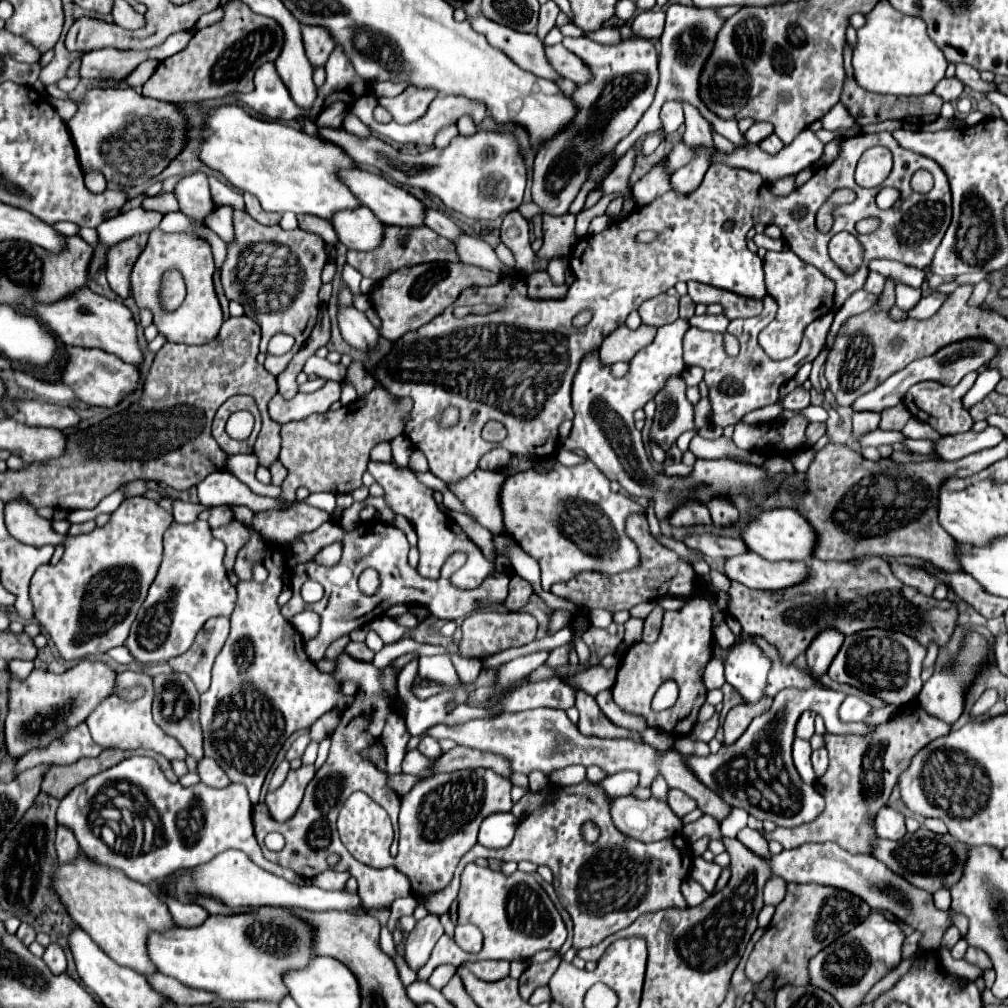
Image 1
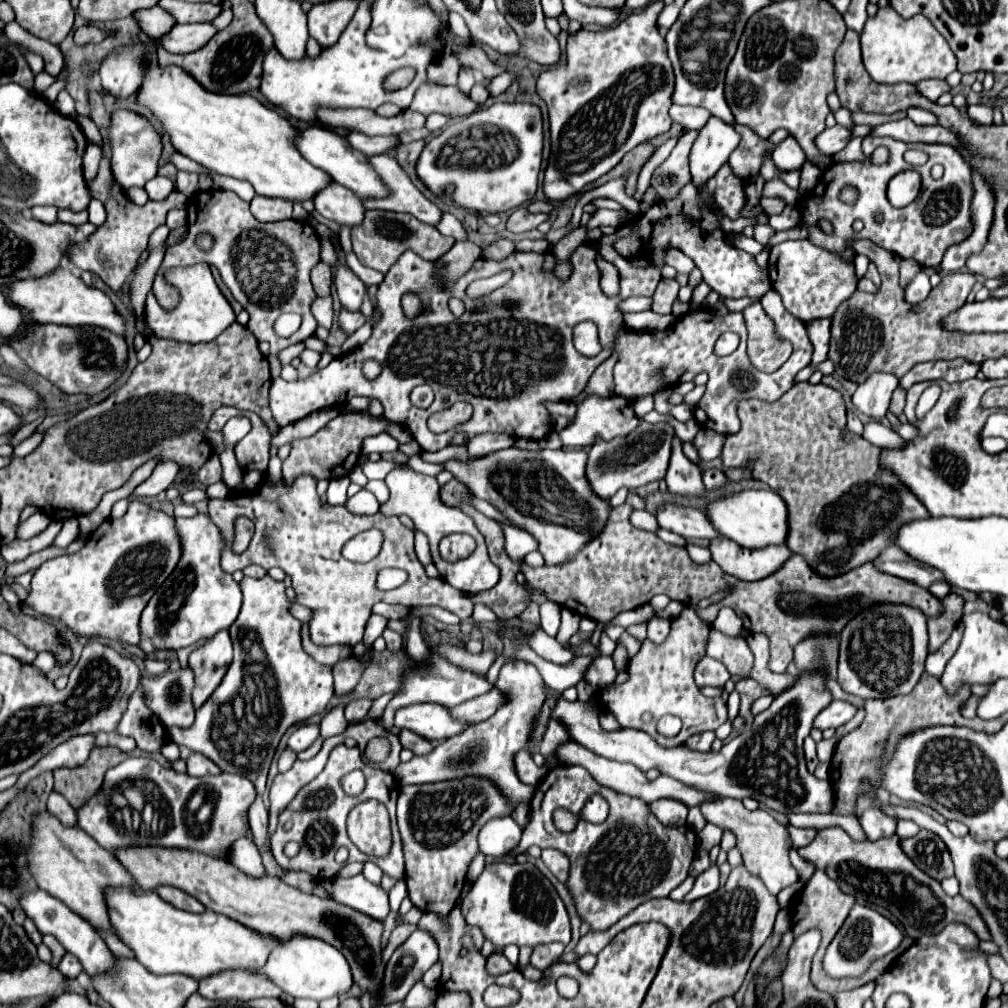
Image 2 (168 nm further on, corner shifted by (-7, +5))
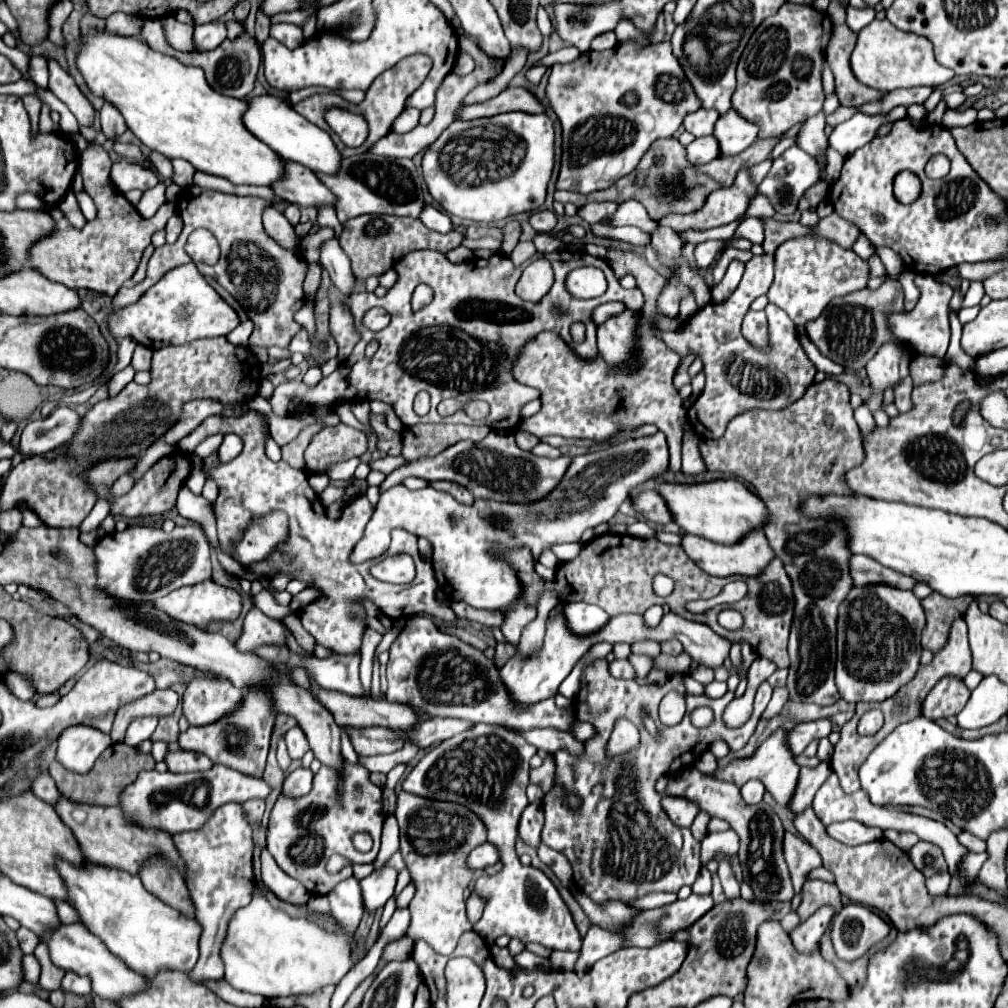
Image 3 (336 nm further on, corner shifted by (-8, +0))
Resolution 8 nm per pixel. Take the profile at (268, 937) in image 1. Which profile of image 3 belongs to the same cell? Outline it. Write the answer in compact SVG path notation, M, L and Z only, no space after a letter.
M58 859L56 865L68 887L68 903L78 909L82 923L136 973L152 979L162 969L184 973L194 969L200 957L202 937L202 925L198 919L182 915L174 907L148 893L138 875L94 863L76 869L74 865Z

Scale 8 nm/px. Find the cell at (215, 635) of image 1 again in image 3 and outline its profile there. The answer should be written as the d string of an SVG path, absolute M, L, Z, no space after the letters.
M194 677L182 697L184 715L190 725L208 725L218 717L236 709L242 701L242 693L228 679Z

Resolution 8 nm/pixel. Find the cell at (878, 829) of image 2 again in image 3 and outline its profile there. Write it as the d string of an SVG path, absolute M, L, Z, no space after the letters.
M842 821L826 827L830 837L836 837L844 845L862 845L870 841L878 841L884 837L884 831L878 827L862 825L860 821Z

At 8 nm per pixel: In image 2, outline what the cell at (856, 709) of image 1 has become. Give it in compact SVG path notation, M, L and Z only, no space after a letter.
M833 700L825 710L821 710L813 722L813 728L817 730L825 730L825 728L839 728L843 724L847 724L853 714L857 712L857 708L849 702L843 700Z

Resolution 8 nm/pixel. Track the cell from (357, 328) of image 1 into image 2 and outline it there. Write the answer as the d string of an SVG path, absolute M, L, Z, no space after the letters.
M337 262L337 272L335 272L333 282L335 282L341 304L351 312L359 312L359 306L365 294L365 284L355 276L355 272L343 266L341 262Z

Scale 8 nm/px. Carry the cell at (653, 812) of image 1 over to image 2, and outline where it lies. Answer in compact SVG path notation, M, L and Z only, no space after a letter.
M669 798L655 800L651 804L651 810L659 818L659 822L665 826L683 826L687 820L687 812L689 812L689 808L685 804L677 802L677 800L669 800Z

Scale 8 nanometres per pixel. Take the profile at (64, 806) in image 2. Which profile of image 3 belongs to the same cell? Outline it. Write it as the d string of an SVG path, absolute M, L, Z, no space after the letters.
M42 773L42 775L32 783L32 793L34 793L38 799L50 803L50 805L56 805L56 803L60 801L60 797L62 797L60 791L56 789L52 777L50 777L48 773Z

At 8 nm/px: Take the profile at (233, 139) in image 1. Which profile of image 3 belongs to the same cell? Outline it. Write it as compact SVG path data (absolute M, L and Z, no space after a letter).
M104 31L88 33L86 37L82 37L82 47L76 63L90 91L116 105L122 111L128 129L150 149L162 153L168 159L186 159L194 165L196 171L224 177L234 185L272 187L274 183L282 181L286 173L286 163L282 161L282 157L278 157L278 153L274 153L266 143L254 137L246 129L246 125L242 125L242 117L248 111L248 101L226 97L210 89L200 67L186 67L174 57L154 53L140 37L120 37Z

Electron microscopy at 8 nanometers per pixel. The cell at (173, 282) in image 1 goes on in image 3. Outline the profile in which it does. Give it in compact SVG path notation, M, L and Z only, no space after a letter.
M192 185L188 189L182 189L178 195L178 215L184 221L184 229L176 243L162 245L154 251L148 263L146 279L130 289L120 289L114 297L114 311L120 311L132 303L136 303L164 273L170 269L190 263L192 259L184 251L188 235L198 229L212 229L216 235L222 255L216 265L204 265L196 263L198 271L202 275L214 277L230 295L238 299L238 303L248 311L248 317L254 323L254 331L250 335L250 345L256 347L282 347L288 349L294 335L302 331L302 325L294 321L294 313L306 303L304 295L304 277L308 271L306 259L300 255L298 249L284 249L280 247L262 225L262 209L272 204L260 197L236 197L226 195L220 191L200 191L200 187Z

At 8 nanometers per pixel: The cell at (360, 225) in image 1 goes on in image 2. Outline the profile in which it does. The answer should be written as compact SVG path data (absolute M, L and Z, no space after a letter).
M331 182L329 188L323 188L317 196L313 196L313 204L323 218L347 226L359 224L365 214L361 198L337 182Z

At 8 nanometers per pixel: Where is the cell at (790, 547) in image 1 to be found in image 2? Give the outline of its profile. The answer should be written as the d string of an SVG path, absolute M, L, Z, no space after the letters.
M741 490L731 496L723 496L705 506L705 514L713 528L729 540L745 548L765 548L769 544L785 544L787 538L787 506L771 490Z

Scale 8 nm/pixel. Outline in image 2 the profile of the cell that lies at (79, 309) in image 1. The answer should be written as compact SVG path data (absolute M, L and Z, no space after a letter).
M61 264L57 272L41 276L37 280L15 280L13 284L9 284L9 298L13 306L27 310L33 322L53 322L69 326L91 324L123 336L123 318L115 312L111 300L101 290L83 284L83 280L77 274L67 270L67 264Z

